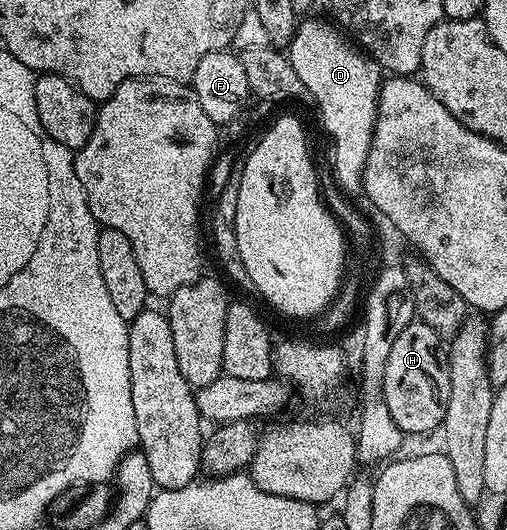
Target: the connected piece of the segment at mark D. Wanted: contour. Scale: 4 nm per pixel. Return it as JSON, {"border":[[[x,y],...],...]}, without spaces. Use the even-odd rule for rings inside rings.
{"border":[[[304,17],[297,22],[296,33],[286,47],[286,54],[290,65],[294,65],[294,73],[302,77],[302,85],[310,89],[310,100],[320,110],[320,123],[332,142],[335,186],[345,196],[359,196],[364,186],[366,157],[372,148],[376,128],[382,68],[327,18],[308,18],[312,17]]]}

